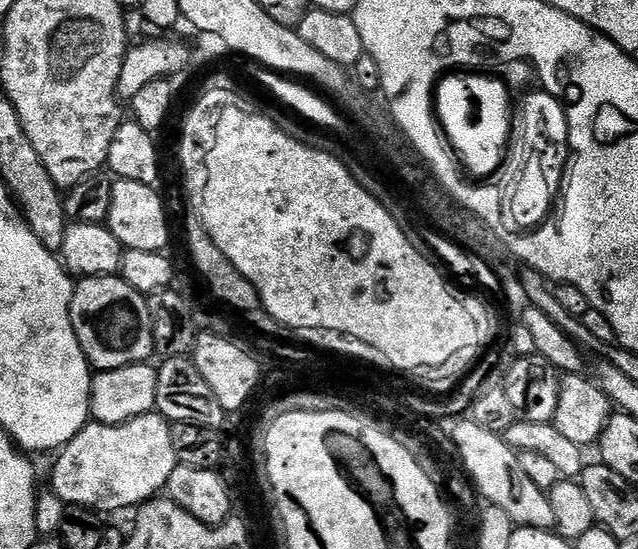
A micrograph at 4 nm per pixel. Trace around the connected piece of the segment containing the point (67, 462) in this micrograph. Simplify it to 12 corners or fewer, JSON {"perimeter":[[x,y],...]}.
{"perimeter":[[155,410],[89,422],[50,491],[97,514],[159,497],[177,465]]}

